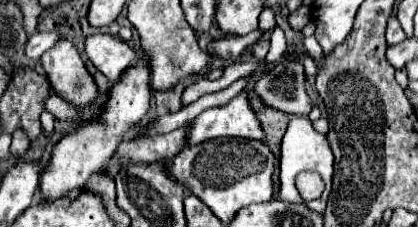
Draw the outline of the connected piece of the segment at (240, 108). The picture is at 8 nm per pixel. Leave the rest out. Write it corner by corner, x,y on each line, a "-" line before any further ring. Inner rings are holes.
247,92
237,94
223,106
215,106
199,114
191,124
187,144
191,146
221,136
265,140
265,132
259,118
255,116
255,110
251,108

